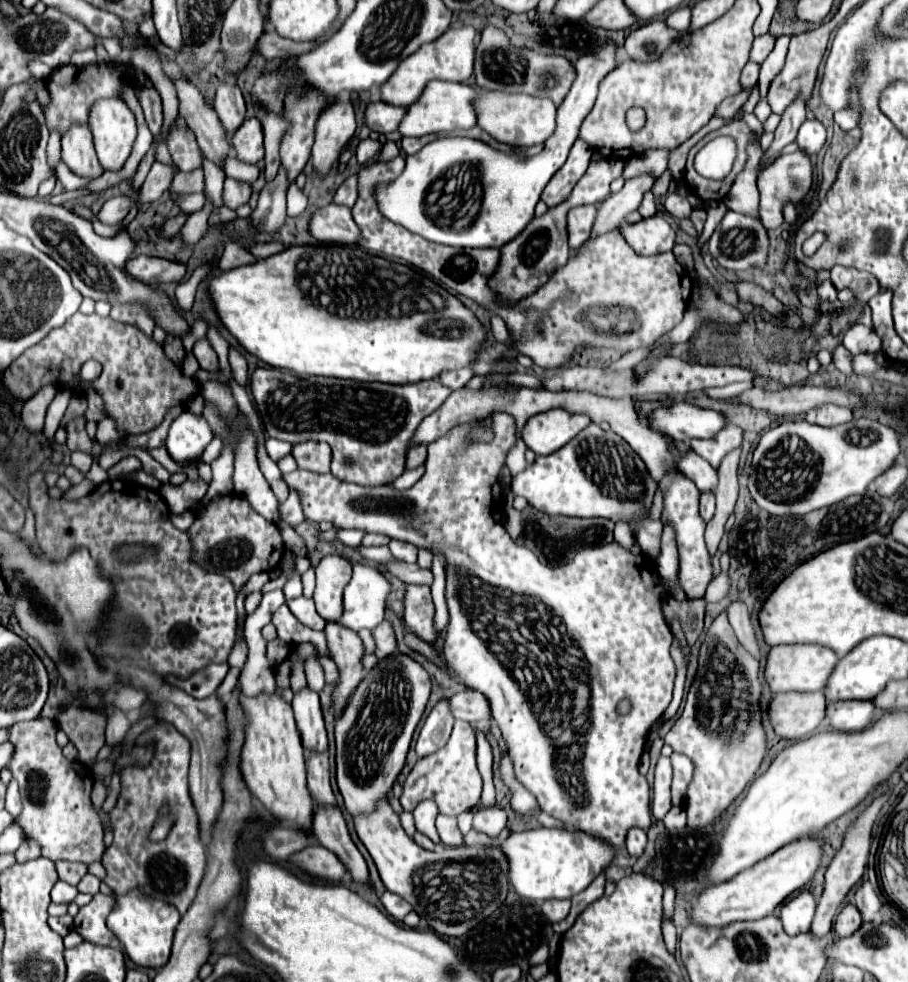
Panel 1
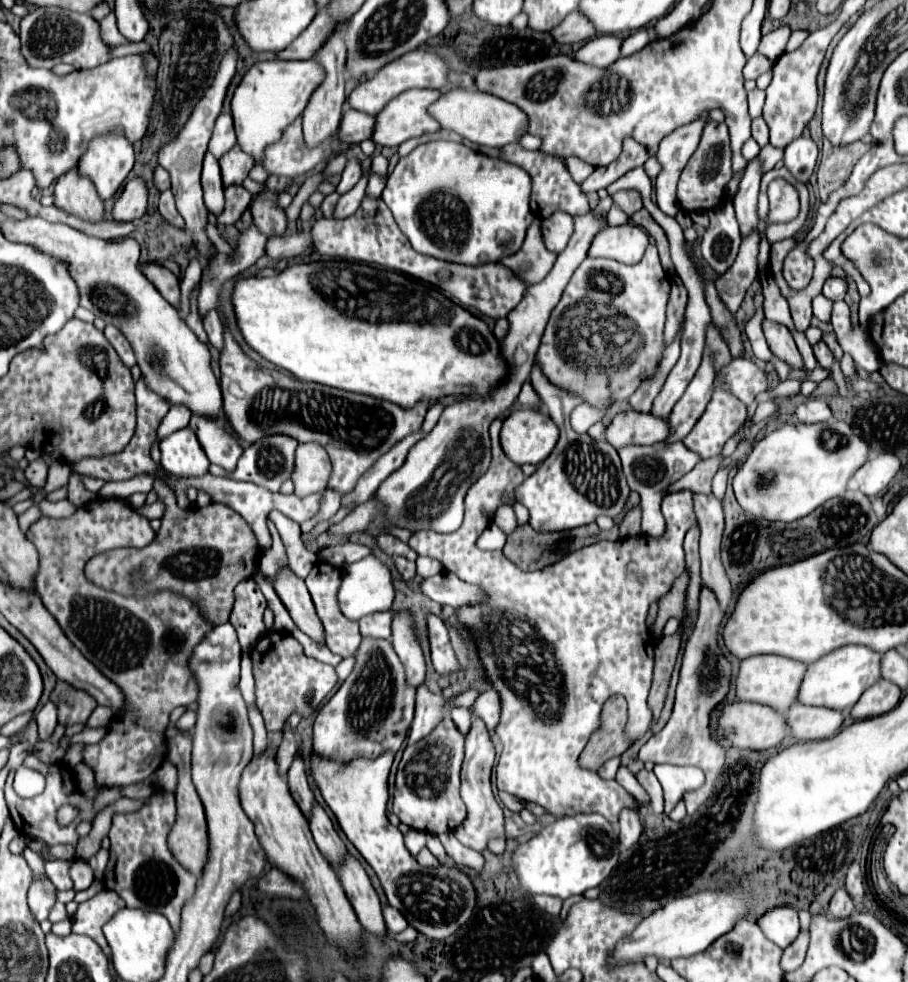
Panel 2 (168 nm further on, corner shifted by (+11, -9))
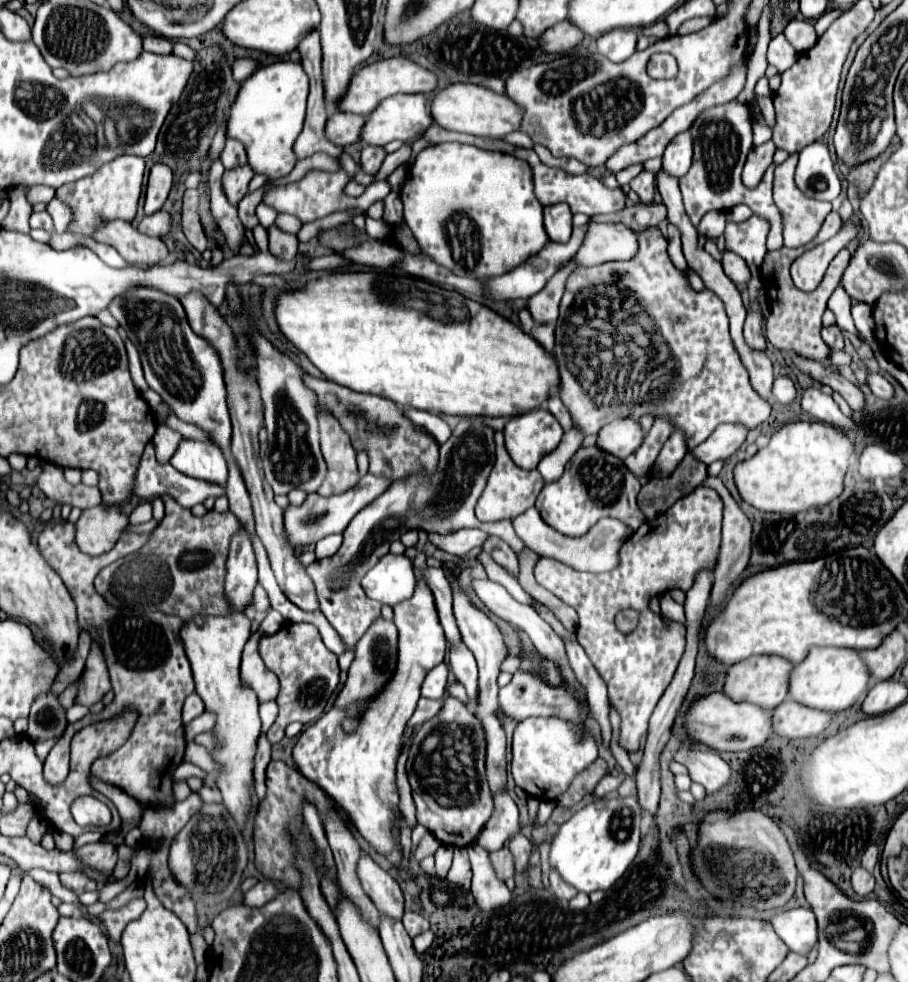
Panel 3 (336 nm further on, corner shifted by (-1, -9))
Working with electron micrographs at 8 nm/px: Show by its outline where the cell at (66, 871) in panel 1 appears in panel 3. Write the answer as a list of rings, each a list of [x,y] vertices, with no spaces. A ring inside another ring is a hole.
[[[63,872],[63,874],[59,874],[59,878],[61,878],[61,884],[65,888],[73,890],[75,894],[83,894],[87,890],[97,890],[97,882],[79,872]]]

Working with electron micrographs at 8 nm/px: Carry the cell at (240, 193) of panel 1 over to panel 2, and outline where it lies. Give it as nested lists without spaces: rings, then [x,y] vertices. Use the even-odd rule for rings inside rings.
[[[243,186],[225,188],[225,210],[217,218],[217,222],[223,226],[235,224],[247,206],[249,206],[249,192]]]

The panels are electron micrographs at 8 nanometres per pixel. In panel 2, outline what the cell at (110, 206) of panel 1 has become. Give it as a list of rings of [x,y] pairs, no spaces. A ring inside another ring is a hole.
[[[133,178],[127,182],[119,202],[113,206],[113,218],[117,222],[133,222],[141,218],[147,210],[149,188],[143,178]]]

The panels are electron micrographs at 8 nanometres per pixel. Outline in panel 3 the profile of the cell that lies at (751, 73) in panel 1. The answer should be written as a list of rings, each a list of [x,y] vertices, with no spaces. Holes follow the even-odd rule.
[[[779,34],[769,42],[769,50],[767,50],[767,62],[771,66],[777,68],[777,72],[785,72],[787,68],[793,66],[793,62],[799,58],[799,54],[793,50],[793,46],[789,46],[789,42]]]

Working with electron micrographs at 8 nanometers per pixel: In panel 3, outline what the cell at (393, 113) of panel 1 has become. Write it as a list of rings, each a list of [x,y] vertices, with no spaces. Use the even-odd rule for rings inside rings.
[[[333,112],[327,122],[327,138],[337,146],[349,146],[361,142],[361,130],[365,126],[365,116],[349,112]]]

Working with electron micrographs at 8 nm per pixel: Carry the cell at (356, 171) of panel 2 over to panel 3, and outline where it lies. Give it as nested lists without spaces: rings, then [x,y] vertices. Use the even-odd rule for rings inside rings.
[[[365,146],[361,150],[361,168],[363,168],[363,172],[373,176],[379,170],[379,166],[381,166],[385,156],[387,154],[385,154],[383,148],[379,148],[379,146]]]

